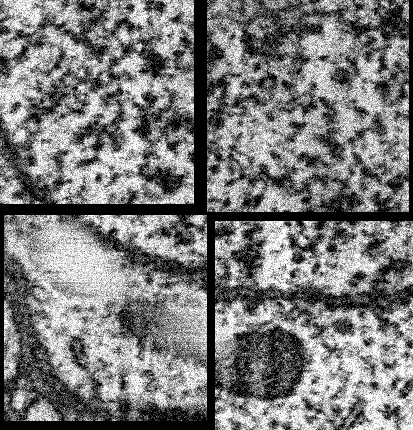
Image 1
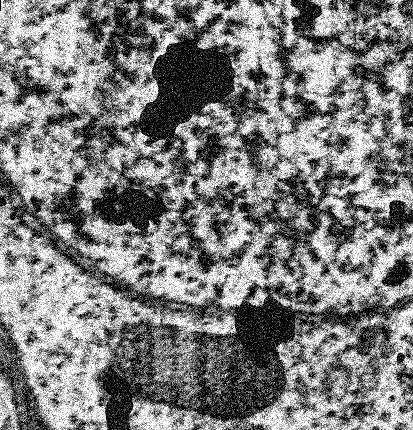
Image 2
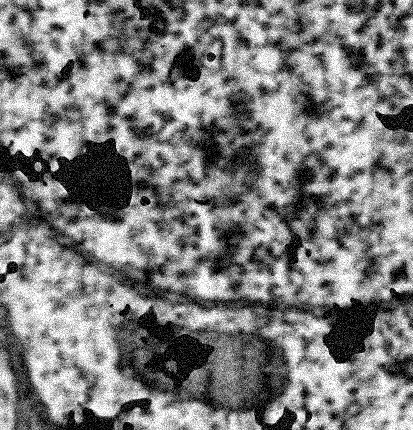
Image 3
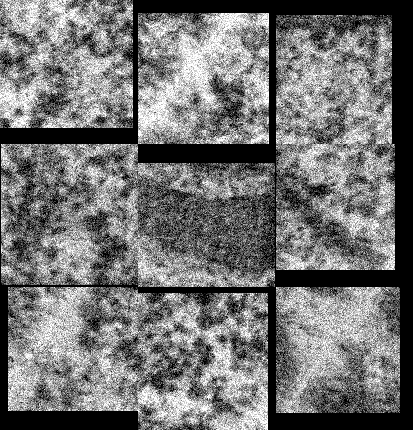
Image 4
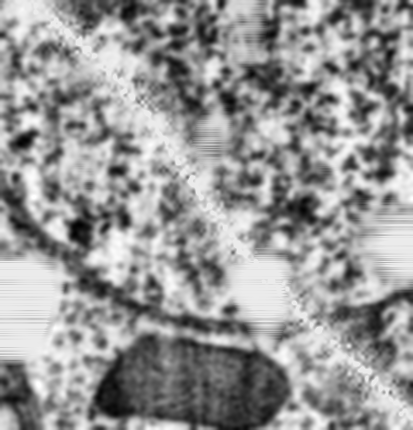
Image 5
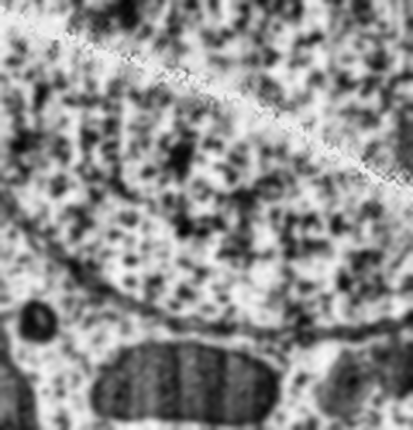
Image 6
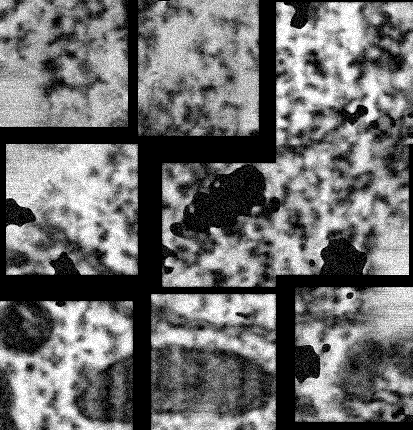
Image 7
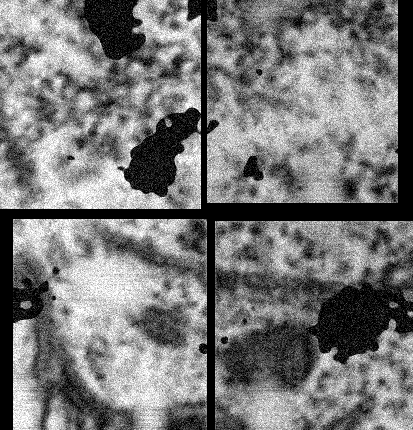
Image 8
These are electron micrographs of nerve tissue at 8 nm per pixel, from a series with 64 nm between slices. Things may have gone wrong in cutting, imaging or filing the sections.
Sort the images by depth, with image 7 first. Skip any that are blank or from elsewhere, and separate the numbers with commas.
7, 6, 5, 2, 3, 4, 1, 8

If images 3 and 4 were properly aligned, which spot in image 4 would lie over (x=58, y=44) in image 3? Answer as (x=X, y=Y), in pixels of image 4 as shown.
(x=47, y=36)

